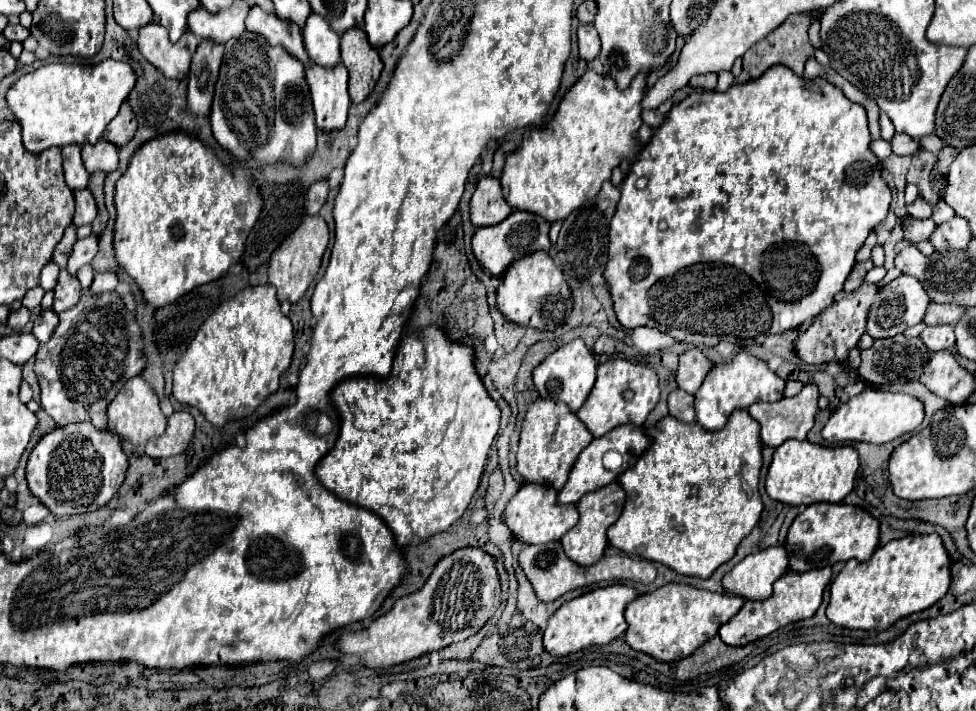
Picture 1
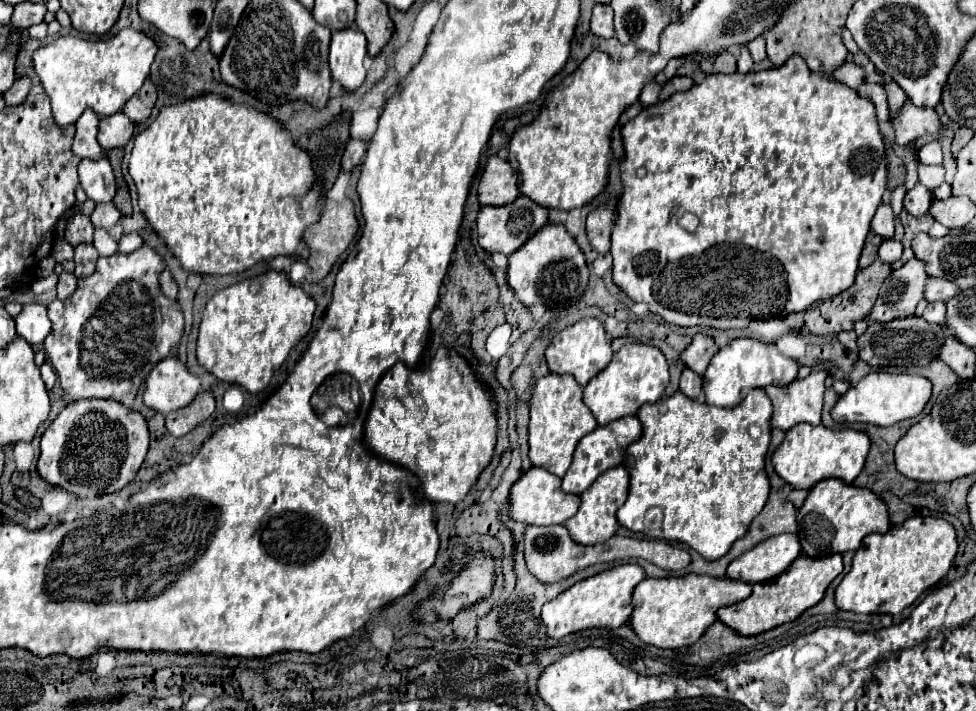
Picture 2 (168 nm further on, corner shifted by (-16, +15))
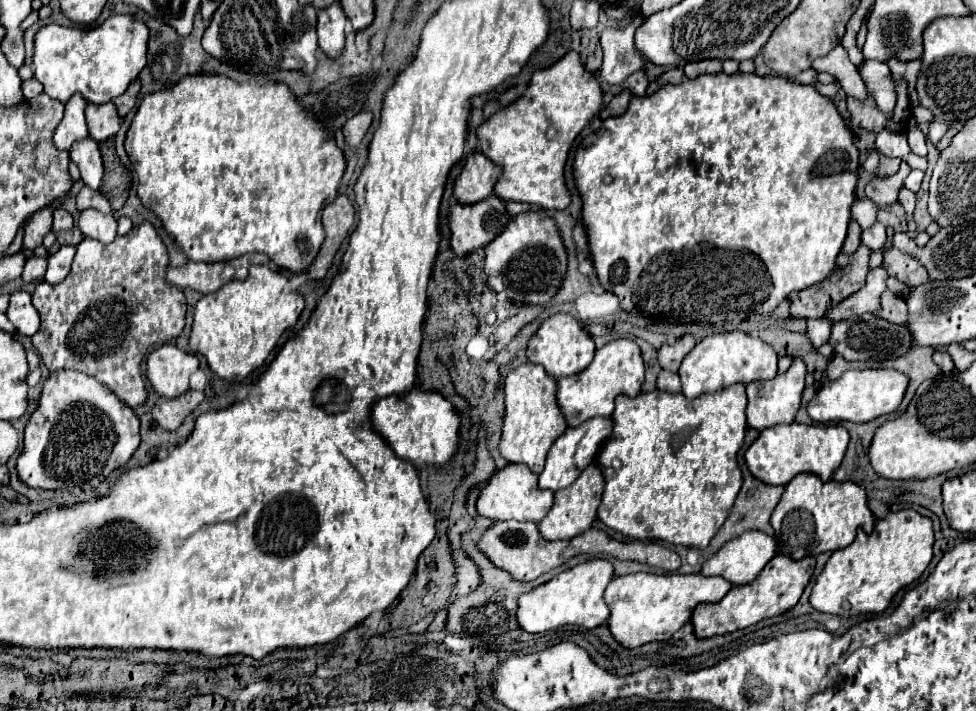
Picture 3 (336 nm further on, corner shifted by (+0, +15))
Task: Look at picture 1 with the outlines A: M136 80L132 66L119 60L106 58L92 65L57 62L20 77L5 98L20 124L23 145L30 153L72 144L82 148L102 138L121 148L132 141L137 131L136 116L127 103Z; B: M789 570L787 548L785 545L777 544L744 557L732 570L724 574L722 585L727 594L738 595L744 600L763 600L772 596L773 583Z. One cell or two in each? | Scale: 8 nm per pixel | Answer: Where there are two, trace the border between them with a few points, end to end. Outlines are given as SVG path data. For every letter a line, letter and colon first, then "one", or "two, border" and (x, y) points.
A: two, border (126, 102), (119, 107), (116, 114), (103, 130), (103, 137)
B: one

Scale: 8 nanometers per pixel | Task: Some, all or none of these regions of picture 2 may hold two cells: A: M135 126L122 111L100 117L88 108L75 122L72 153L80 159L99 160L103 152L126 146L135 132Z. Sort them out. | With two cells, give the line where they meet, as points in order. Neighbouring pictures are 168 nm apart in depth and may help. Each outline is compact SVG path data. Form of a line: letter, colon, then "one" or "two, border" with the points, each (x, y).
A: two, border (100, 117), (96, 137), (97, 142), (104, 151)

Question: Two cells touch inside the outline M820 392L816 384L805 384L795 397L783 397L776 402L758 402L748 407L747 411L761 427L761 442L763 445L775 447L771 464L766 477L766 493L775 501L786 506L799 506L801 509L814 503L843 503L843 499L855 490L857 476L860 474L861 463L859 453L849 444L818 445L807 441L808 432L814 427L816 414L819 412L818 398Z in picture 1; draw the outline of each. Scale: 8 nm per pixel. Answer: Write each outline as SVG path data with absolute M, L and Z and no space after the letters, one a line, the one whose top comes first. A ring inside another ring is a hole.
M805 384L795 397L783 397L776 402L758 402L748 407L747 411L761 427L761 442L763 445L778 448L790 439L807 440L808 432L814 427L816 414L819 412L818 398L820 392L816 384Z
M790 439L775 449L766 477L766 493L775 501L780 501L786 506L799 506L801 509L814 503L843 503L843 499L855 490L857 476L860 474L861 463L859 453L849 444L818 445L810 441L797 441Z

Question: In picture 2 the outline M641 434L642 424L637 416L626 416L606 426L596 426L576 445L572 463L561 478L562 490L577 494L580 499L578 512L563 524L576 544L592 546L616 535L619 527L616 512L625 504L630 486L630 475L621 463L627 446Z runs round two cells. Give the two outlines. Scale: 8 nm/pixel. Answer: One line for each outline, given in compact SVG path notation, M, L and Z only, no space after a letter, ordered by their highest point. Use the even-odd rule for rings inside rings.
M636 415L620 418L606 426L596 426L592 432L582 437L573 452L572 463L565 476L561 478L562 490L569 494L580 495L588 489L609 468L621 465L628 445L642 434L642 424Z
M622 465L609 468L607 472L600 474L595 482L579 495L580 508L578 508L578 512L563 524L568 529L570 538L576 544L592 546L616 535L619 527L616 512L620 506L625 504L629 494L629 486L630 475Z

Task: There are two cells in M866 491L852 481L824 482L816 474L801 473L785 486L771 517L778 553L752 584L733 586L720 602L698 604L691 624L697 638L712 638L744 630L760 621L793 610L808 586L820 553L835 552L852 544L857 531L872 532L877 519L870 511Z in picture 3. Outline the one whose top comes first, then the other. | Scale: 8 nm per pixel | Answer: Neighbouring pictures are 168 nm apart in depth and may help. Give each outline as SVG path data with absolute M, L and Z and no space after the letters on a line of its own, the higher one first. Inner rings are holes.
M801 473L785 486L771 517L778 553L794 560L835 552L852 544L857 531L872 532L877 519L870 511L866 491L852 481L824 482L816 474Z
M777 553L752 584L733 586L720 602L698 604L691 619L694 633L702 639L726 635L752 625L758 626L760 621L779 617L793 610L810 582L814 566L816 558L813 556L794 560Z

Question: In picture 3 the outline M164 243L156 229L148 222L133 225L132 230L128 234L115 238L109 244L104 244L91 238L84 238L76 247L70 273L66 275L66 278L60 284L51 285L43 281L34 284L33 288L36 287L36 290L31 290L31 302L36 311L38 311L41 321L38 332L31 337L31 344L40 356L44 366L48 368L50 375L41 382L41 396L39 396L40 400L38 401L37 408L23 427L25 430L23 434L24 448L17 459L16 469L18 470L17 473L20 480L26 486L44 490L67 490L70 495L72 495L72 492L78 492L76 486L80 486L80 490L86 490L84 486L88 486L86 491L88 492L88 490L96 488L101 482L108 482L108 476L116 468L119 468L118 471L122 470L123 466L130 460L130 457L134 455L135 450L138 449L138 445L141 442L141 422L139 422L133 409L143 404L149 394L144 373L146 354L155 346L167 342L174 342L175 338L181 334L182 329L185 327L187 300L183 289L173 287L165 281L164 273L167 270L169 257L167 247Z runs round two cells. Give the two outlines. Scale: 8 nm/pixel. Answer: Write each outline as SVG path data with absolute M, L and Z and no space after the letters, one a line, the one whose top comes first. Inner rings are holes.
M148 222L143 224L133 225L132 230L123 236L117 237L109 244L98 242L91 238L84 238L80 244L76 247L76 253L72 260L70 267L70 273L66 275L66 278L60 282L60 284L51 285L43 281L36 282L31 290L31 302L34 305L36 311L40 315L40 328L38 332L33 334L31 337L31 344L35 351L40 356L44 366L48 368L48 372L51 374L64 371L66 369L76 370L82 372L84 375L95 378L97 382L108 387L110 391L114 393L124 405L129 408L136 408L140 404L143 404L147 400L149 394L149 388L147 388L147 382L144 373L144 361L146 354L149 353L150 349L155 346L159 346L163 343L174 342L175 338L181 334L182 329L185 327L185 318L187 311L187 300L183 289L179 289L169 285L165 281L165 270L167 270L167 264L169 263L169 257L167 247L164 244L163 239L157 233L156 229Z
M72 369L50 373L48 378L41 382L40 388L41 396L37 408L23 427L24 448L16 465L20 480L30 488L67 490L70 495L72 492L78 492L76 486L80 486L80 490L86 490L84 486L88 486L88 492L101 482L108 482L108 476L116 468L119 468L118 471L122 470L140 445L141 422L134 410L124 405L108 387L104 387L95 378Z

